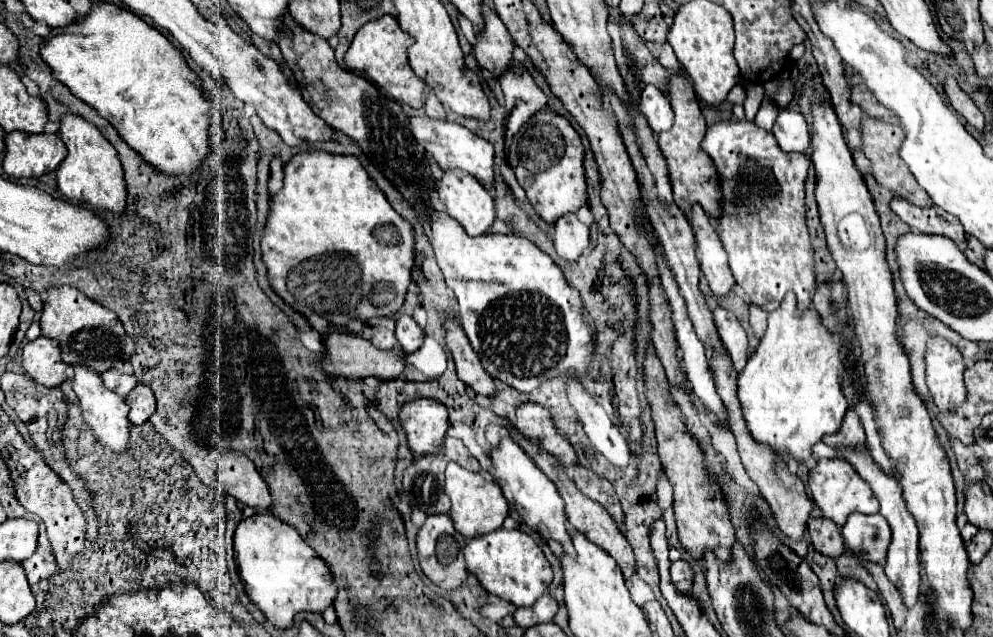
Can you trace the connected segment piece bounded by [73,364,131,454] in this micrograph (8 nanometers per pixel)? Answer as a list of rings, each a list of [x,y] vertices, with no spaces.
[[[77,364],[75,366],[75,378],[73,378],[73,390],[79,398],[79,408],[81,408],[81,414],[85,418],[85,424],[93,430],[95,438],[105,446],[109,448],[111,452],[115,454],[125,454],[129,452],[129,426],[131,422],[127,420],[127,414],[129,414],[129,406],[125,404],[125,400],[121,400],[115,392],[107,390],[103,386],[103,380],[99,374],[95,374],[93,370]]]

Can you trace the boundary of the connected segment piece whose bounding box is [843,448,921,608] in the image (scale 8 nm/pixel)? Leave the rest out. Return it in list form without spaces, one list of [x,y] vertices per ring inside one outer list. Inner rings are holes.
[[[843,450],[843,456],[847,458],[847,462],[851,462],[851,466],[859,472],[859,476],[871,486],[871,490],[875,492],[879,504],[881,504],[881,514],[887,518],[891,530],[893,530],[893,540],[889,546],[889,556],[887,556],[887,564],[885,564],[885,574],[891,580],[891,584],[897,588],[903,604],[907,608],[913,608],[913,604],[917,604],[919,598],[919,588],[921,588],[921,564],[919,564],[919,552],[917,552],[917,540],[919,540],[919,532],[915,526],[915,520],[911,516],[911,512],[905,508],[905,500],[901,496],[901,486],[897,484],[897,480],[893,480],[891,476],[885,476],[885,472],[881,468],[877,468],[877,464],[873,462],[873,458],[869,456],[869,452],[857,452],[857,450]]]

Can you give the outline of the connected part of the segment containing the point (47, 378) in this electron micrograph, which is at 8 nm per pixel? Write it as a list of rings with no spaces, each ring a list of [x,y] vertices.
[[[45,336],[27,342],[21,354],[23,372],[45,388],[59,388],[65,380],[65,368],[59,352],[59,344]]]

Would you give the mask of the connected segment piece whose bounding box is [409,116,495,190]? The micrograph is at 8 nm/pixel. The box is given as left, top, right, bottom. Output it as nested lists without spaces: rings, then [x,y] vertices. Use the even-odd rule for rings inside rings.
[[[417,116],[417,118],[409,118],[409,122],[411,122],[413,136],[425,146],[425,150],[429,150],[435,156],[437,164],[443,170],[455,170],[455,168],[463,170],[463,172],[475,176],[487,190],[493,190],[495,150],[487,140],[475,136],[467,128],[463,128],[461,124],[447,122],[447,120],[429,120],[425,116]]]

